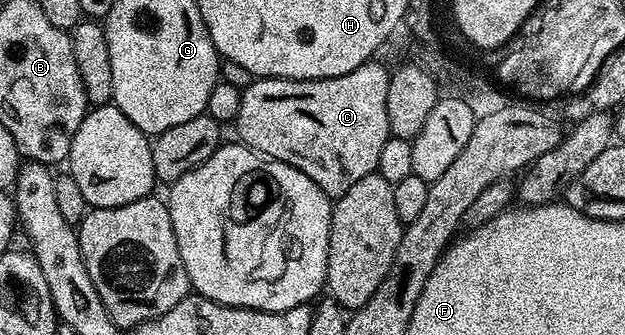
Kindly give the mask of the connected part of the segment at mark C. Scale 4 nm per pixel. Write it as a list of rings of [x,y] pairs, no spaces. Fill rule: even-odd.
[[[370,62],[335,78],[322,80],[279,80],[276,78],[257,78],[251,86],[243,89],[239,102],[239,114],[235,129],[240,143],[246,144],[262,156],[295,166],[303,170],[319,190],[336,198],[351,190],[359,178],[376,172],[379,153],[383,142],[390,138],[387,122],[387,86],[391,75],[390,69],[378,62]]]

